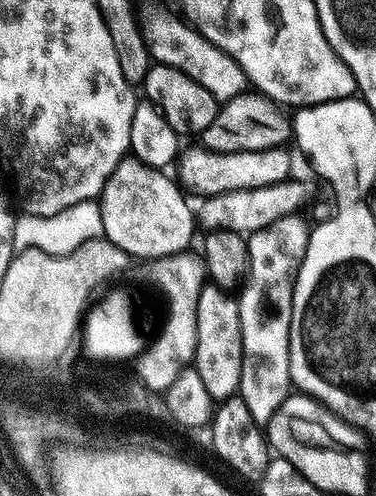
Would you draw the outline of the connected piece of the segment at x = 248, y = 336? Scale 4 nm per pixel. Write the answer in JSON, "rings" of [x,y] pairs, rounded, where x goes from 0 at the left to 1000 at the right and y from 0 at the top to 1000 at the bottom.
{"rings":[[[795,435],[758,438],[723,450],[707,462],[662,472],[654,504],[665,516],[660,556],[644,591],[630,593],[638,627],[638,667],[644,669],[644,746],[630,798],[641,800],[649,821],[670,829],[670,845],[691,859],[715,859],[723,837],[758,813],[777,792],[771,766],[771,653],[777,651],[777,603],[782,573],[803,536],[819,498],[827,456],[795,444]]]}

